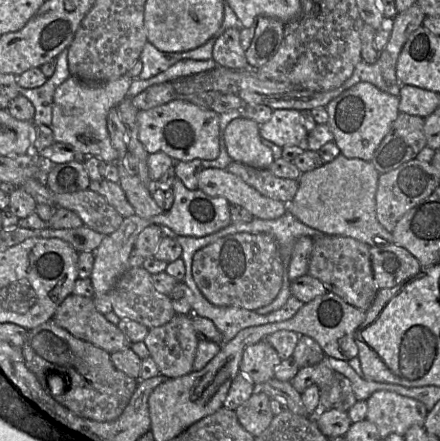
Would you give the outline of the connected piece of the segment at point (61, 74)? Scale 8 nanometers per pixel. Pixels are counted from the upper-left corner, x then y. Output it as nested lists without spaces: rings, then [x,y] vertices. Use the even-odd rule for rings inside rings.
[[[64,49],[55,58],[55,61],[55,72],[43,85],[32,89],[19,87],[19,93],[26,97],[35,108],[32,123],[46,125],[50,128],[52,123],[53,98],[55,90],[70,76],[68,69],[68,49]]]

